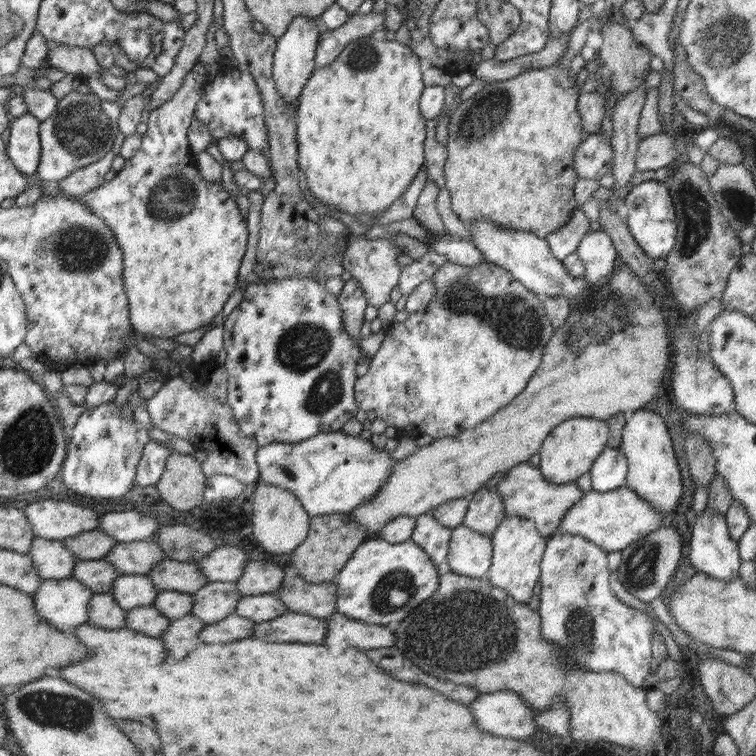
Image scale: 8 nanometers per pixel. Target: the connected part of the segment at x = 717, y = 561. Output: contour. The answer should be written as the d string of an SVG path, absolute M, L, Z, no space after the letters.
M706 507L696 515L696 522L693 527L689 557L690 564L694 566L695 570L725 581L739 577L742 560L739 555L738 544L730 538L725 516L714 512L714 508Z

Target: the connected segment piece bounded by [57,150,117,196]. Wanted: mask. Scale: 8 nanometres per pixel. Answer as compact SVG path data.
M110 150L100 160L74 170L72 174L57 182L59 189L67 196L80 196L98 188L113 174L111 166L115 156L117 155Z

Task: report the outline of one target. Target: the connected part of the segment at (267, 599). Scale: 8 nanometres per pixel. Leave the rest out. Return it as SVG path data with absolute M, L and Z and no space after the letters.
M258 594L243 596L237 601L235 614L255 625L284 615L289 608L275 595Z

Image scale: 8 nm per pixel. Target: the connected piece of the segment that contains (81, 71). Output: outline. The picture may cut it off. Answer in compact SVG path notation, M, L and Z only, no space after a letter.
M59 44L47 56L50 68L61 71L64 75L78 75L82 79L87 77L101 78L100 66L89 48L68 47Z

